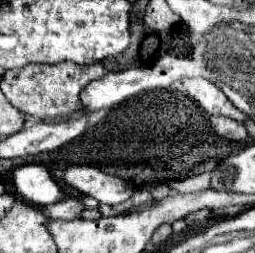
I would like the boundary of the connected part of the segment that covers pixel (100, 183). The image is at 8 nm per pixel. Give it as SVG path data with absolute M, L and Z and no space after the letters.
M71 165L65 170L65 182L103 204L121 204L133 192L123 178L106 174L96 166Z

